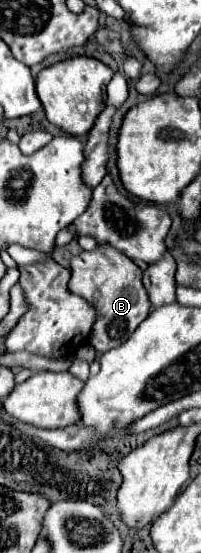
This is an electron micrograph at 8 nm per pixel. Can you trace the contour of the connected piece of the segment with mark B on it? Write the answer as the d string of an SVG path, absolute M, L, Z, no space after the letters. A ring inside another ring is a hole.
M98 244L92 252L80 252L72 260L72 278L68 288L84 296L96 310L98 318L90 332L90 346L96 352L108 352L130 338L140 322L150 314L150 300L142 284L142 270L110 244Z

